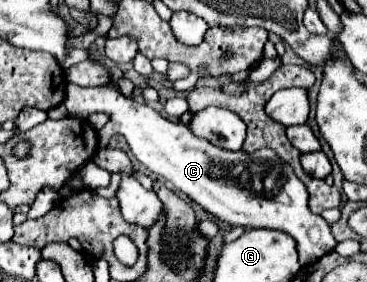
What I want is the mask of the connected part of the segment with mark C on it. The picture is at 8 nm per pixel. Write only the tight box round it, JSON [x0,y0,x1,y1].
[63,84,335,266]

